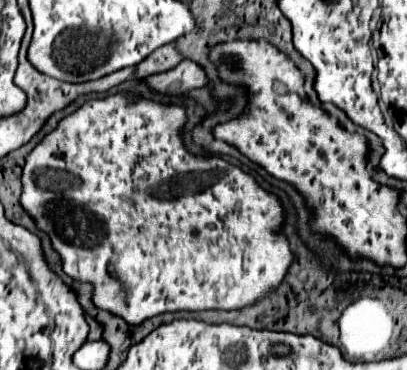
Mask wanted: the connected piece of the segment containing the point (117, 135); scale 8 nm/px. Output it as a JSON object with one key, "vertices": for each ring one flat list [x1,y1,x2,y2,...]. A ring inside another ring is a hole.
{"vertices":[[122,91,122,93,102,97,102,99,86,101,80,109,76,109,74,113,64,117,58,123,58,127,52,133,48,133,26,157,26,165,24,165,24,173,22,173,24,189,22,189,20,205,24,205,24,211,34,219,36,227,50,237,52,249,56,253,58,253,58,239,60,239,62,253,58,253,58,255,62,259,64,273,68,277,72,277,74,281,90,283,92,285,92,303,98,309,104,309,104,311,110,311,112,315,122,317,128,325,140,325,142,321,146,321,154,315,174,313,174,311,202,311,202,309,228,309,230,311,230,309,242,309,242,307,254,305,254,303,270,297,272,291,276,291,282,285,292,261,296,259,294,251,288,245,288,239,284,237,286,217,284,217,284,207,280,203,280,197,264,191,252,175,226,163,220,157,196,157,196,155,188,153,186,145,184,145,184,137,182,137,186,121,188,121,186,107,182,107,182,105,164,105,160,101,152,101,142,95,134,95,130,91],[270,277,276,277,278,285,272,285]]}

